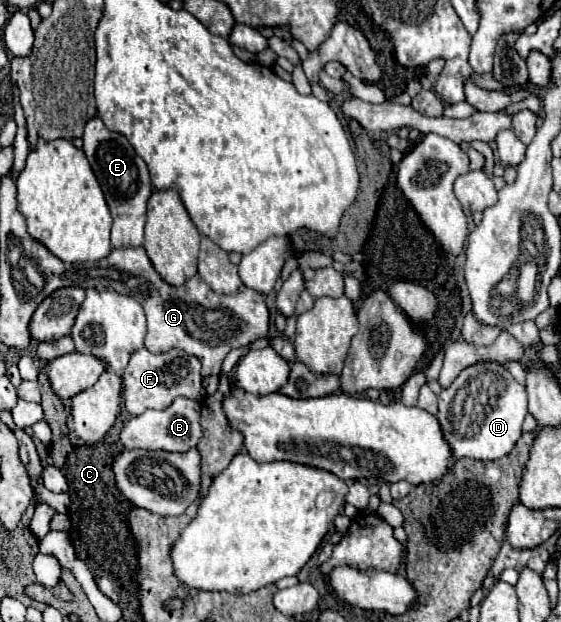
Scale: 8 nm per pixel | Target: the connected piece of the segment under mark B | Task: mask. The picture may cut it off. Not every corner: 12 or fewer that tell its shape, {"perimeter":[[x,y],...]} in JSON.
{"perimeter":[[200,403],[132,417],[124,447],[188,451],[202,435]]}

